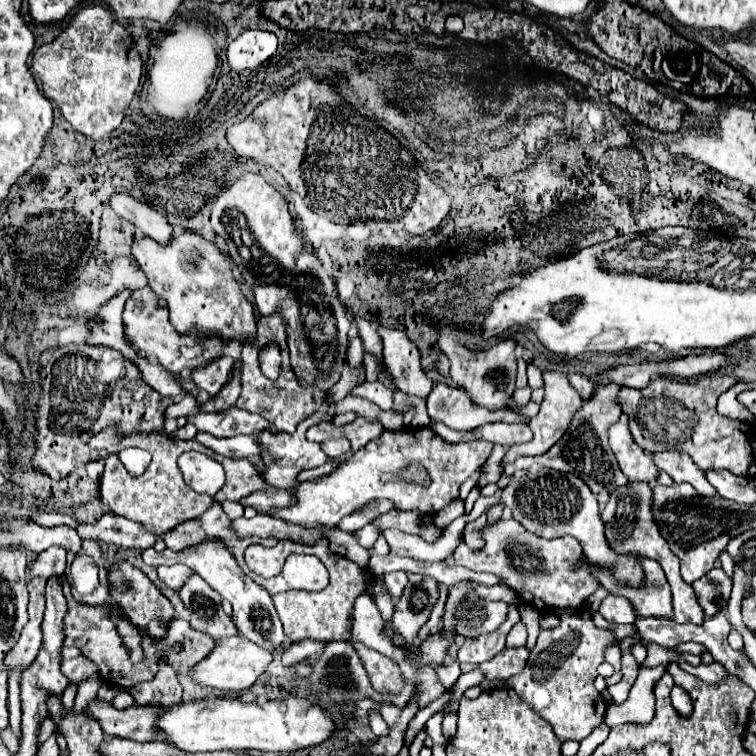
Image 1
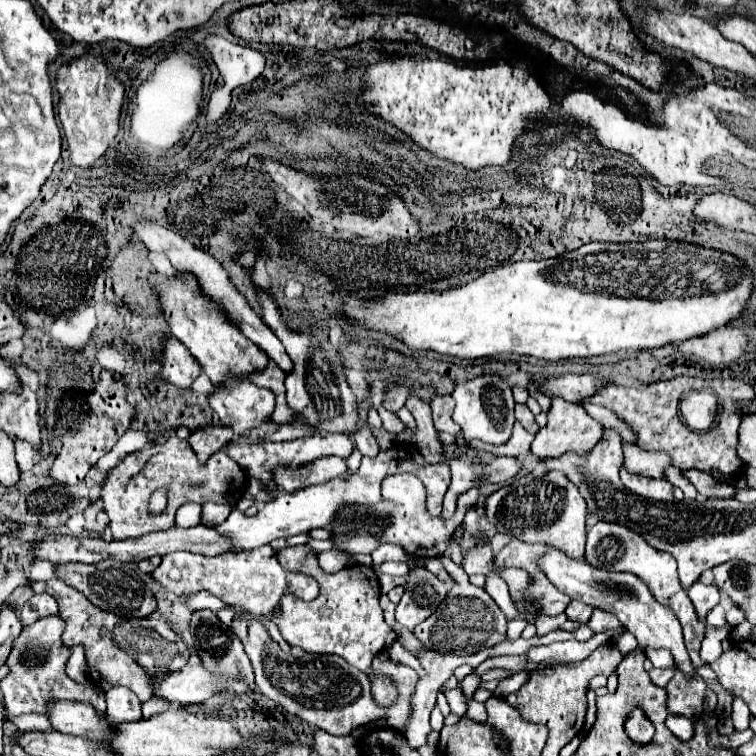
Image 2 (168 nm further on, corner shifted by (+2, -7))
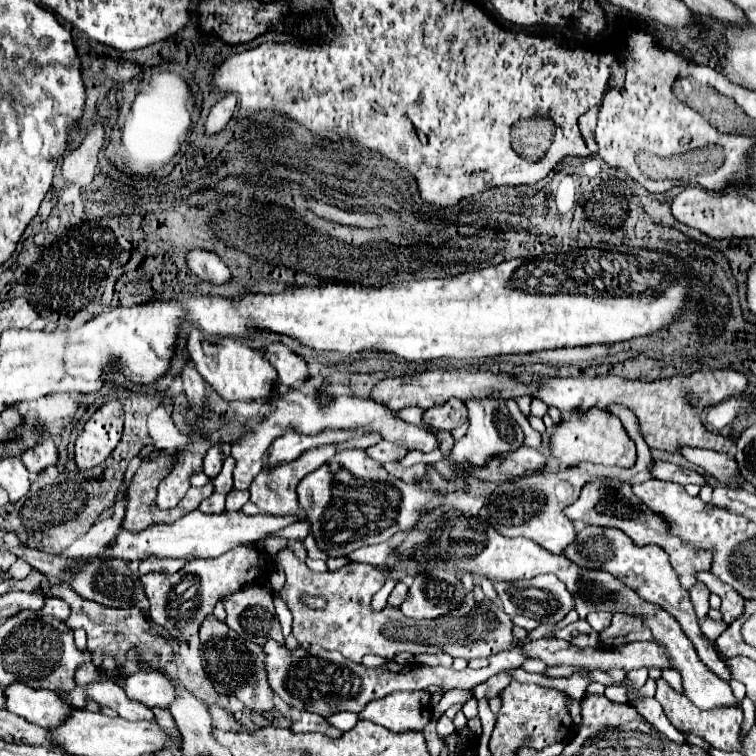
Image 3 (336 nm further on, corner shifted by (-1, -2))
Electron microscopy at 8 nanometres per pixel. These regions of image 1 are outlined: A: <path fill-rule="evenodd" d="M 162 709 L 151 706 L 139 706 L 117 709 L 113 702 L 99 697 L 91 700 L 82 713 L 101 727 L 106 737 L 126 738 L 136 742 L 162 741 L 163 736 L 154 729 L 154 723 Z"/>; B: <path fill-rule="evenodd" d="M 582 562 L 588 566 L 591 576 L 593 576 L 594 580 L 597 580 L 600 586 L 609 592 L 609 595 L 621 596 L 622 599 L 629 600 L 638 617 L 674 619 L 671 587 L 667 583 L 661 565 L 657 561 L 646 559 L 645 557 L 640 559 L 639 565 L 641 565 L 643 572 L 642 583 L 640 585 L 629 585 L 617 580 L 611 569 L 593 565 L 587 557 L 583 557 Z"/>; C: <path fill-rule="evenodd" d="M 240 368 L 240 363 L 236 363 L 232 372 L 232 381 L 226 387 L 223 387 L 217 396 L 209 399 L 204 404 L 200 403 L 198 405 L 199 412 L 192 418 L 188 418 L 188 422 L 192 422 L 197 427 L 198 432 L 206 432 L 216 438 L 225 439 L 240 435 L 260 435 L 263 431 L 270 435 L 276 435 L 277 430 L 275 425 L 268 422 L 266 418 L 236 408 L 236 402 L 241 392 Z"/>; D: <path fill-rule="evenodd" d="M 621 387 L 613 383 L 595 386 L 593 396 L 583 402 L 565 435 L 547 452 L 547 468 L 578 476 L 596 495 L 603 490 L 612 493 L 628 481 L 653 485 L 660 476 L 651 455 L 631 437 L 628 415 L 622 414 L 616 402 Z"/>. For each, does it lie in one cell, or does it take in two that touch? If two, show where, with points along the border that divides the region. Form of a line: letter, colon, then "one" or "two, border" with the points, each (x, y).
A: one
B: one
C: two, border (235, 406), (233, 405), (226, 410), (217, 412), (199, 411)
D: two, border (622, 414), (608, 429), (607, 440), (618, 467), (628, 480)

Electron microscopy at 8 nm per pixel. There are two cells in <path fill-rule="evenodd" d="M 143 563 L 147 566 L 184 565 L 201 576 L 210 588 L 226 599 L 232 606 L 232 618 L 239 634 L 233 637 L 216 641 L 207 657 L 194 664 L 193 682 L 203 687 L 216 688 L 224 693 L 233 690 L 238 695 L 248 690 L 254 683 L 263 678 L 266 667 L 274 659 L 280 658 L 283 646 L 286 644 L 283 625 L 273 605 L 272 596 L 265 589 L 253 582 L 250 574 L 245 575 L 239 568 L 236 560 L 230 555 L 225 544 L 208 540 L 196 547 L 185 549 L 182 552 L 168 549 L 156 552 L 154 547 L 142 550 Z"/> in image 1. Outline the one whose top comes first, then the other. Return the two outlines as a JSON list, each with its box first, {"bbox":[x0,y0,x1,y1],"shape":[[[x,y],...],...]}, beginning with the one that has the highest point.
[{"bbox":[142,540,286,652],"shape":[[[208,540],[205,543],[199,544],[196,547],[185,549],[182,552],[170,551],[168,549],[161,552],[156,552],[154,547],[142,550],[143,563],[147,566],[172,566],[184,565],[194,573],[201,576],[210,588],[226,599],[232,606],[232,618],[238,635],[243,635],[246,640],[254,642],[259,648],[263,648],[268,652],[282,649],[286,644],[284,637],[283,625],[273,605],[272,596],[265,589],[258,587],[257,583],[253,582],[250,574],[245,575],[239,568],[236,560],[230,555],[230,551],[226,549],[225,544],[218,541]]]},{"bbox":[191,635,283,695],"shape":[[[235,635],[216,641],[208,656],[194,664],[191,676],[193,677],[193,682],[198,685],[216,688],[224,693],[229,693],[227,690],[233,690],[233,692],[236,692],[233,695],[238,695],[261,680],[259,676],[262,678],[265,676],[264,673],[268,664],[274,659],[280,658],[283,651],[282,648],[268,652],[263,650],[263,648],[259,648],[254,642],[246,640],[243,635]]]}]

